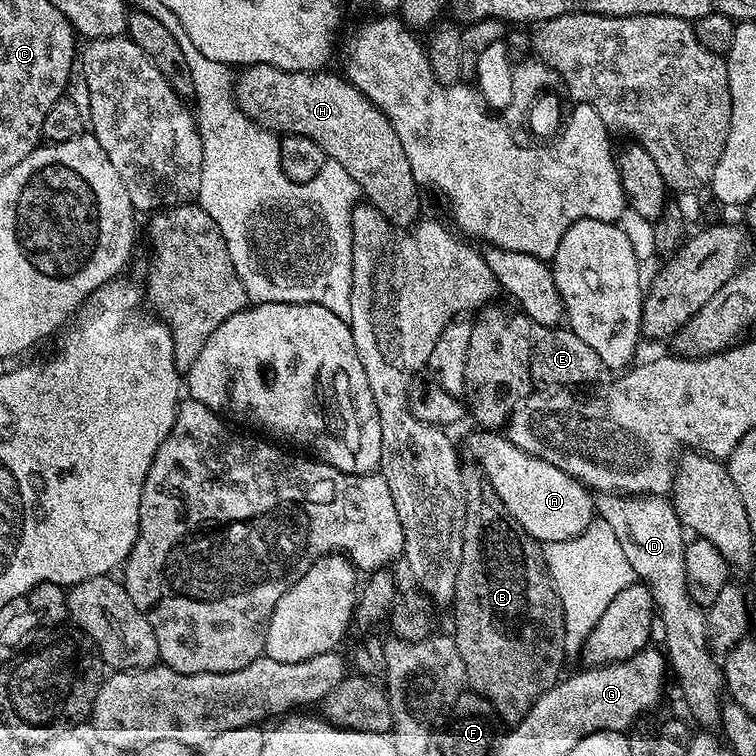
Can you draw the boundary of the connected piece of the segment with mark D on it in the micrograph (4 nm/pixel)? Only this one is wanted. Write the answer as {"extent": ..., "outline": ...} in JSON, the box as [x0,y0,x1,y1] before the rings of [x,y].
{"extent":[594,492,725,730],"outline":[[[601,492],[595,497],[594,508],[599,519],[614,530],[618,542],[622,542],[622,551],[630,566],[635,570],[637,577],[647,584],[648,591],[652,594],[658,609],[658,624],[664,627],[664,644],[667,659],[670,661],[670,668],[680,675],[680,688],[684,691],[684,700],[692,711],[691,719],[697,725],[705,724],[705,729],[712,730],[720,724],[720,710],[722,707],[721,694],[725,691],[724,669],[721,661],[714,655],[708,643],[708,617],[705,609],[697,604],[696,599],[688,589],[688,575],[686,574],[686,558],[684,550],[686,547],[686,529],[681,524],[676,507],[672,505],[671,499],[663,496],[626,496]]]}

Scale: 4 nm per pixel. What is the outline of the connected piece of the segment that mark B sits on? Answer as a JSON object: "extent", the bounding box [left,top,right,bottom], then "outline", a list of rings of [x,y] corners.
{"extent":[454,486,568,726],"outline":[[[491,486],[483,487],[471,489],[468,498],[464,541],[462,542],[462,562],[460,563],[460,570],[456,579],[456,598],[454,601],[454,609],[456,608],[456,632],[454,631],[454,639],[458,646],[458,654],[462,654],[464,678],[467,687],[480,696],[485,696],[492,703],[494,710],[501,720],[504,721],[505,725],[515,726],[528,717],[528,712],[538,702],[538,698],[542,698],[542,694],[546,694],[546,690],[550,690],[561,679],[562,673],[565,671],[565,669],[563,670],[564,656],[566,657],[568,652],[568,647],[566,646],[568,628],[564,624],[564,604],[560,601],[560,595],[556,593],[556,587],[548,573],[548,567],[544,561],[544,549],[540,541],[535,540],[517,522],[514,514],[510,514],[510,510],[506,510],[502,498],[498,498],[498,494]]]}

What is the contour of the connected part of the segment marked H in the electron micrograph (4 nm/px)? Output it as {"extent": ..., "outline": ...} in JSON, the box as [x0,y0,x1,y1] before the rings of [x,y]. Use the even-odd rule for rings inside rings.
{"extent":[234,64,422,230],"outline":[[[253,64],[245,67],[244,72],[235,77],[234,91],[236,105],[261,128],[267,128],[277,134],[290,136],[308,136],[328,158],[346,166],[346,174],[354,178],[356,187],[366,197],[367,203],[374,205],[378,211],[396,228],[405,230],[421,219],[420,195],[422,189],[417,184],[410,170],[410,158],[394,134],[390,118],[370,98],[366,98],[343,75],[335,76],[332,70],[319,72],[287,72],[274,66]]]}

